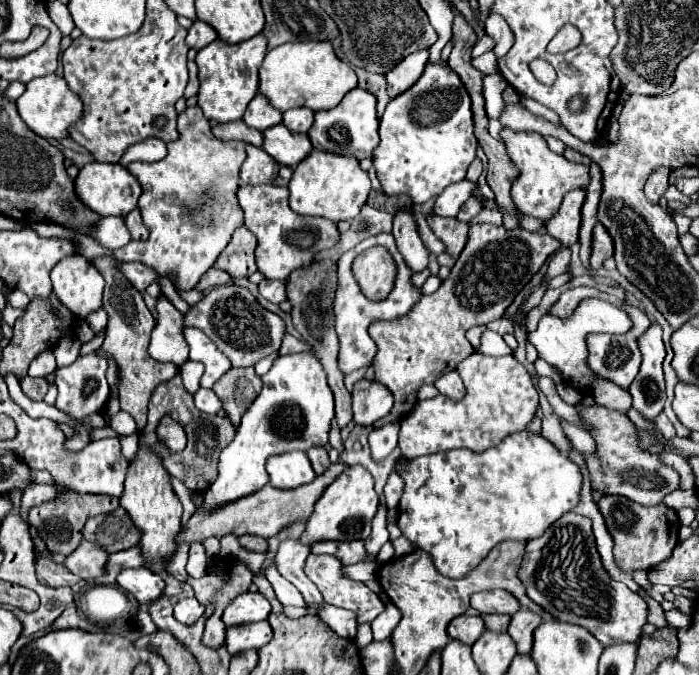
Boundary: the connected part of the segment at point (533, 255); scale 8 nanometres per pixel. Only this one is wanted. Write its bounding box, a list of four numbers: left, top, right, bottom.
[369,224,561,424]

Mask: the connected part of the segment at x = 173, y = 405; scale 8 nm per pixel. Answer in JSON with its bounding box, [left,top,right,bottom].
[139,376,235,492]

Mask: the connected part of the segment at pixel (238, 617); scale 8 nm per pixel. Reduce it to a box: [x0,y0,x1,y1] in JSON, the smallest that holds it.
[223,592,271,626]

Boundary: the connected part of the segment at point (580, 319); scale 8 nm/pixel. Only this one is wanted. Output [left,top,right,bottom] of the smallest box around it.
[533,298,631,392]

